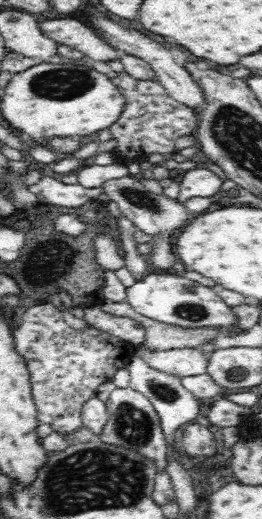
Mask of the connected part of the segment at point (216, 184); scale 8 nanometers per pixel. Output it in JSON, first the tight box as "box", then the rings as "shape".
{"box":[179,168,222,203],"shape":[[[206,168],[190,169],[185,171],[179,178],[180,203],[192,197],[209,197],[216,198],[220,191],[222,179]]]}

